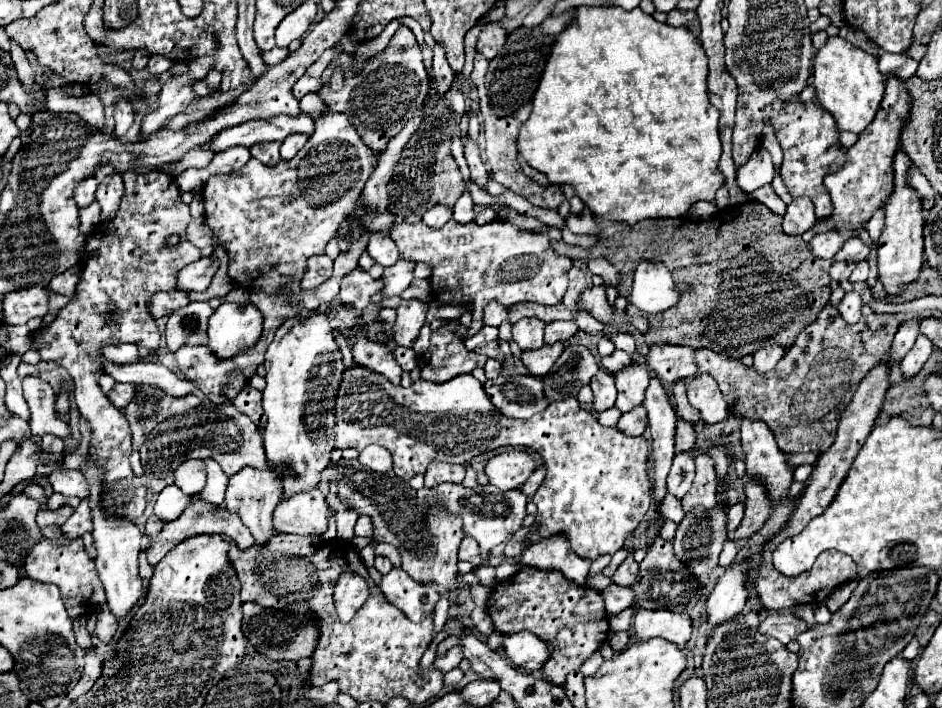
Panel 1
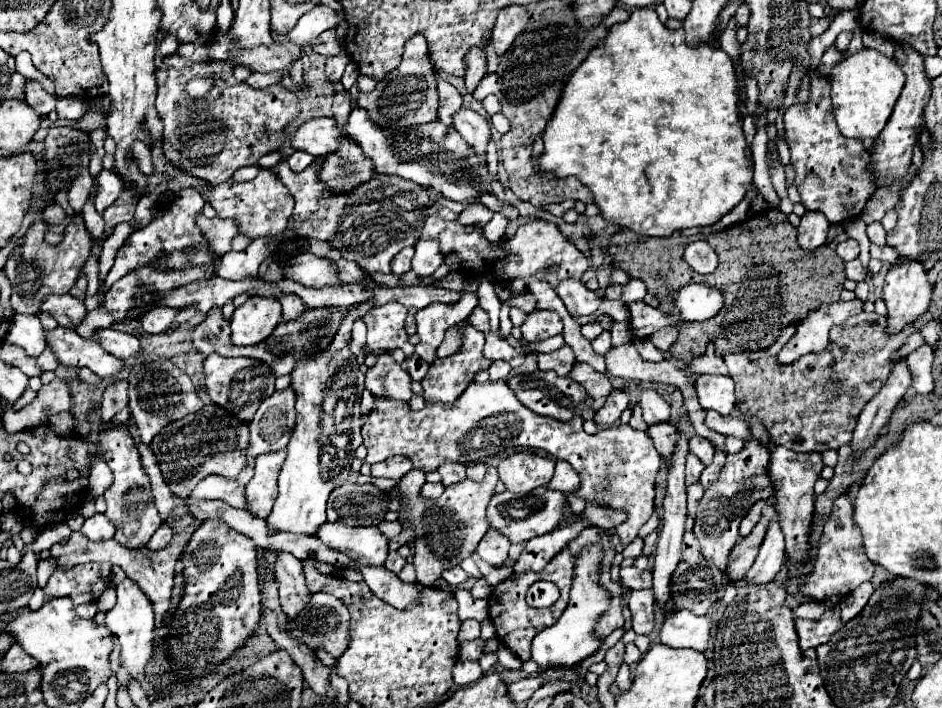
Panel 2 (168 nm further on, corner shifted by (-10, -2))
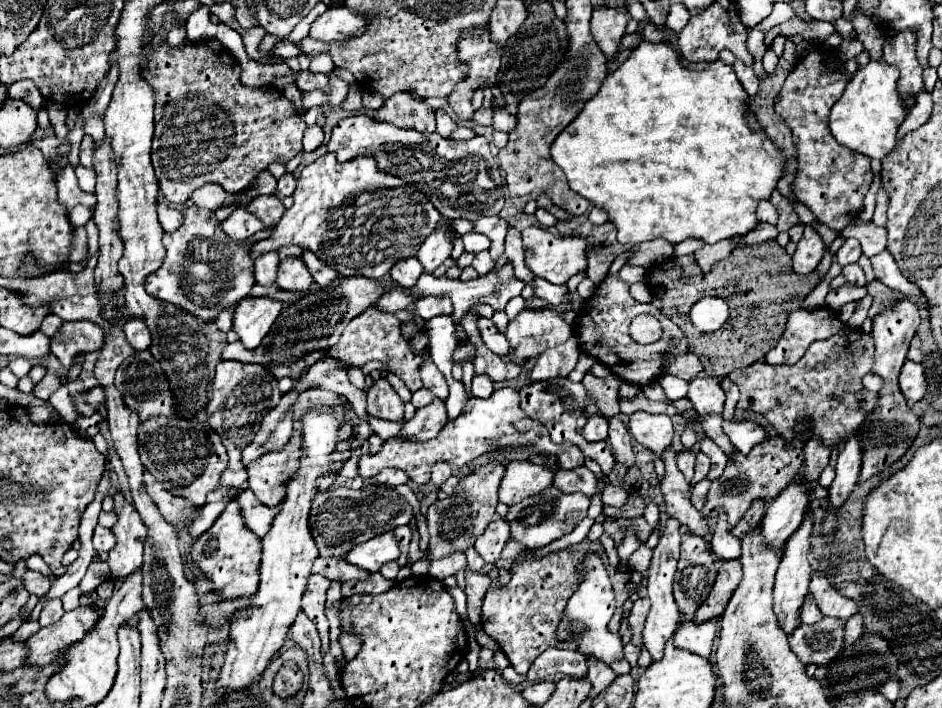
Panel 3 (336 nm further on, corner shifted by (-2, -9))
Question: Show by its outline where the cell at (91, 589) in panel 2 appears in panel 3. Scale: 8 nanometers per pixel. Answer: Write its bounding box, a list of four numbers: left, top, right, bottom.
[80,562,110,594]

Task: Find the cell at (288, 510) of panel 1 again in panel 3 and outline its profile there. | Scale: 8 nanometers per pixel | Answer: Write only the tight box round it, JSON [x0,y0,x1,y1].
[344,532,400,572]

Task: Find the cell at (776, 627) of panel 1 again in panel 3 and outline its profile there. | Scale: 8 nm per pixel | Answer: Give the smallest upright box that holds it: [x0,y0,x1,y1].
[790,618,844,666]

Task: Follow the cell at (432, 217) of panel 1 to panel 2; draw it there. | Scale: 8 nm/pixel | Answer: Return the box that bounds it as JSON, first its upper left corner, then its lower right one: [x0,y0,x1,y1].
[460,203,492,227]

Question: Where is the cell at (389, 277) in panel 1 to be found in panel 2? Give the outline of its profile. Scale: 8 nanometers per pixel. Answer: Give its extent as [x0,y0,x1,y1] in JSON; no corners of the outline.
[412,239,444,277]

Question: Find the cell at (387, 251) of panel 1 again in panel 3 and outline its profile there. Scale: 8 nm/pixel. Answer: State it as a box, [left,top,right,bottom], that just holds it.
[390,256,422,286]

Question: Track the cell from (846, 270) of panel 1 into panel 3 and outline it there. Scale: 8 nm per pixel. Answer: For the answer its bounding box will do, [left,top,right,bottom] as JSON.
[842,264,866,286]

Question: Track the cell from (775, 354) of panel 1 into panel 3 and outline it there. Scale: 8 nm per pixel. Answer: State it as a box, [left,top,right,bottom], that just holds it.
[766,308,844,364]

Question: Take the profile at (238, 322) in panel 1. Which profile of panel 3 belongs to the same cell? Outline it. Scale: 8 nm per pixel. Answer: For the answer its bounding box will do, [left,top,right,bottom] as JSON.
[232,298,282,350]

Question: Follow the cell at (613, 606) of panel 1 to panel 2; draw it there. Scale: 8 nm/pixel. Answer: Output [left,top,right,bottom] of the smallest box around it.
[630,589,654,635]

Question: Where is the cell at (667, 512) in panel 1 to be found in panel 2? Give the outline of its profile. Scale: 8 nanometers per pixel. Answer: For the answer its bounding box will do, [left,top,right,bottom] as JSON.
[688,483,704,517]

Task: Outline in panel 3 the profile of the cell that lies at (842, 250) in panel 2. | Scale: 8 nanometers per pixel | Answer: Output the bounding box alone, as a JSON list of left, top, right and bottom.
[836,238,862,266]

